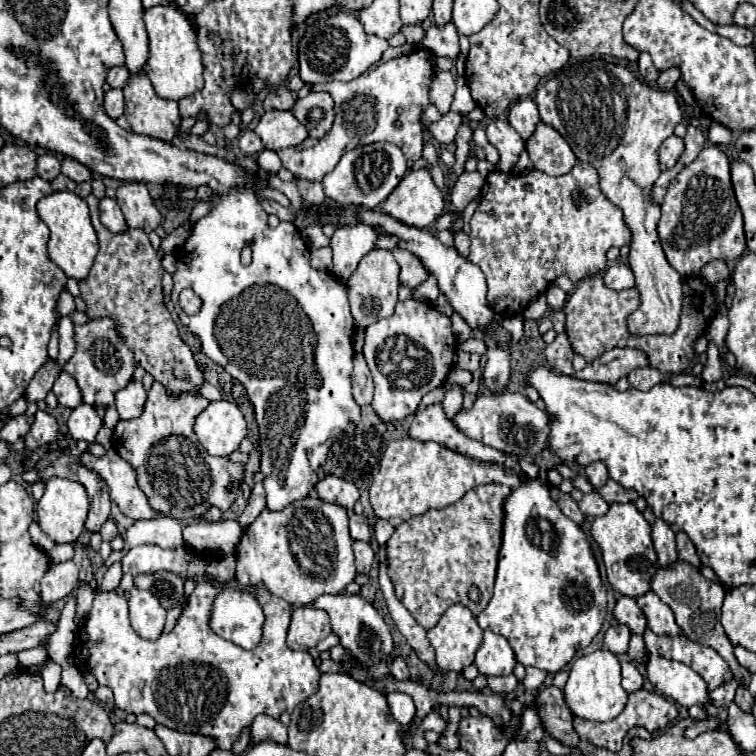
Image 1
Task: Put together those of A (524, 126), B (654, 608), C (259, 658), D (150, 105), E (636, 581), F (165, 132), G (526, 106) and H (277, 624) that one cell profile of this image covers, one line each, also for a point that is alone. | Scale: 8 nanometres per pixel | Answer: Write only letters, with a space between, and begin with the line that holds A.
A G
B
C H
D F
E

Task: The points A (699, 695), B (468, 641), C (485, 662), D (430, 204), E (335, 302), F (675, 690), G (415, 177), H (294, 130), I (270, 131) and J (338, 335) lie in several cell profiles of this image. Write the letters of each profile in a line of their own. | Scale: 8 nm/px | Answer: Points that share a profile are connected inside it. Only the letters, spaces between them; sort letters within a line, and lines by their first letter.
A F
B
C
D G
E J
H I

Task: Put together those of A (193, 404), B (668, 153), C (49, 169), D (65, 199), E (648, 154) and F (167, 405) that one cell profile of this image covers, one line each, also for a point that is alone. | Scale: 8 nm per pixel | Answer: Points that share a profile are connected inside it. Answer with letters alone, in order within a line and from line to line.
A F
B
C
D
E

